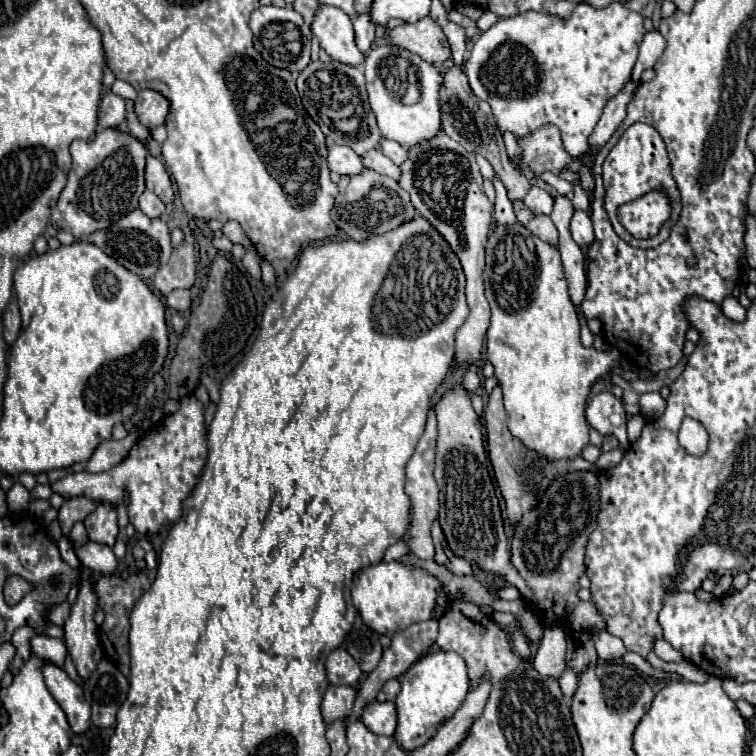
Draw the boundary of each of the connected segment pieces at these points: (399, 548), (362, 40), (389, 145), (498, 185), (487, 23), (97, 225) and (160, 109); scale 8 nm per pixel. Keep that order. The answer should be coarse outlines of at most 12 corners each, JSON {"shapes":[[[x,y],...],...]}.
{"shapes":[[[407,542],[393,544],[383,560],[399,560],[407,554]],[[367,12],[353,20],[361,52],[375,40],[375,22]],[[393,140],[381,142],[381,152],[397,166],[409,156],[407,148]],[[495,174],[493,186],[495,220],[499,224],[515,224],[511,200],[503,182]],[[485,10],[475,22],[479,32],[489,30],[499,16]],[[115,128],[71,144],[51,212],[77,240],[137,208],[147,148]],[[153,90],[135,98],[137,120],[153,130],[165,122],[169,102]]]}

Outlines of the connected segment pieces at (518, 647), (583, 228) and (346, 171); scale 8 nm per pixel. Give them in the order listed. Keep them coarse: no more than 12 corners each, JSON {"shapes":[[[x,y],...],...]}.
{"shapes":[[[515,628],[513,648],[521,658],[531,658],[529,642],[521,628]],[[575,210],[571,236],[583,248],[593,242],[593,222]],[[327,144],[329,168],[339,176],[363,172],[361,158],[347,146]]]}

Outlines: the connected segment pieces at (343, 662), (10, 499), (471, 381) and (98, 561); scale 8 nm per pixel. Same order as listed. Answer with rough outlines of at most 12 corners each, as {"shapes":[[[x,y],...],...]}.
{"shapes":[[[337,648],[327,656],[329,684],[357,686],[359,664]],[[23,484],[7,492],[7,504],[15,512],[29,506],[29,492]],[[469,364],[463,386],[473,392],[481,386],[479,366]],[[99,542],[73,546],[81,566],[111,574],[117,558]]]}

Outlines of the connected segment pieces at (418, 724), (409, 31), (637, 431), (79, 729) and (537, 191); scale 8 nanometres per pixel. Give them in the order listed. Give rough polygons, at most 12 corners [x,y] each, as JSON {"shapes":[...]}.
{"shapes":[[[435,650],[401,678],[399,748],[427,744],[469,692],[465,660]],[[429,16],[389,32],[395,46],[443,66],[451,58],[443,30]],[[641,414],[627,422],[629,442],[641,436],[645,418]],[[53,664],[43,674],[49,692],[75,734],[91,726],[81,686]],[[531,186],[523,202],[535,214],[553,210],[553,196]]]}

